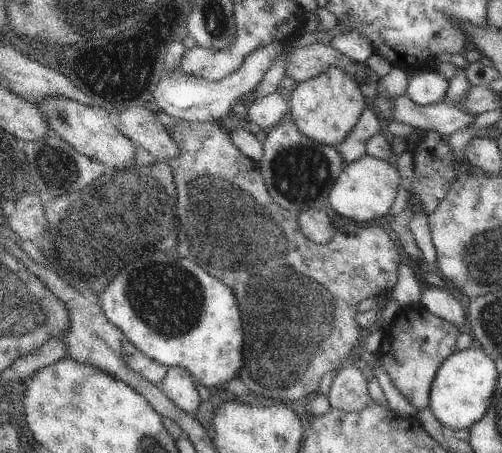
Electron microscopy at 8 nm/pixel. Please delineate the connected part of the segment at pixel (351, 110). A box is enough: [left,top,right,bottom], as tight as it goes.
[287,66,366,146]

